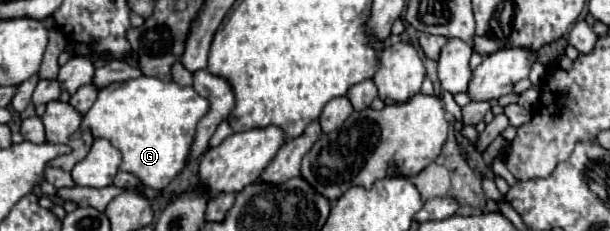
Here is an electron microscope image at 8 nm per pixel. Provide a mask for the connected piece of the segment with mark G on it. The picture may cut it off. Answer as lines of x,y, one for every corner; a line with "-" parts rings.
142,75
100,89
98,99
82,117
82,127
72,139
84,131
90,131
92,137
108,139
122,153
122,171
136,175
146,187
164,189
186,167
196,125
208,107
208,101
192,87
180,87
174,81
164,83
156,77

